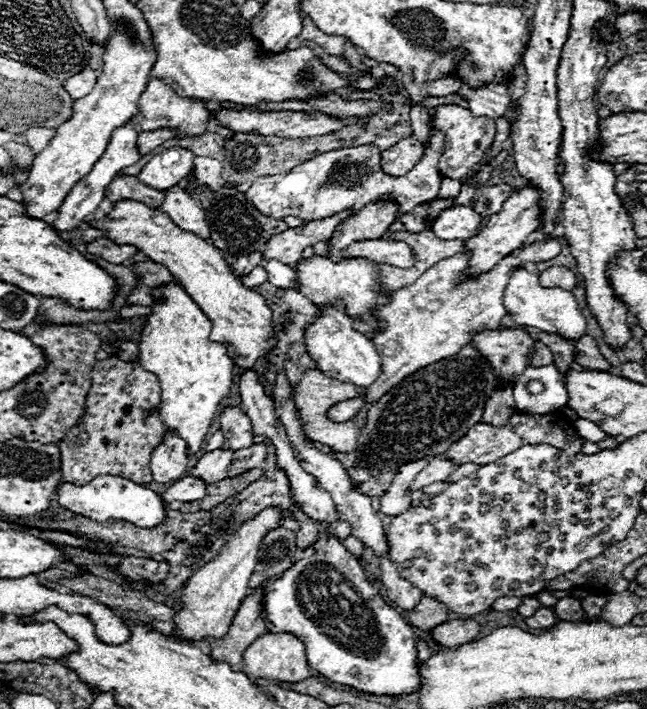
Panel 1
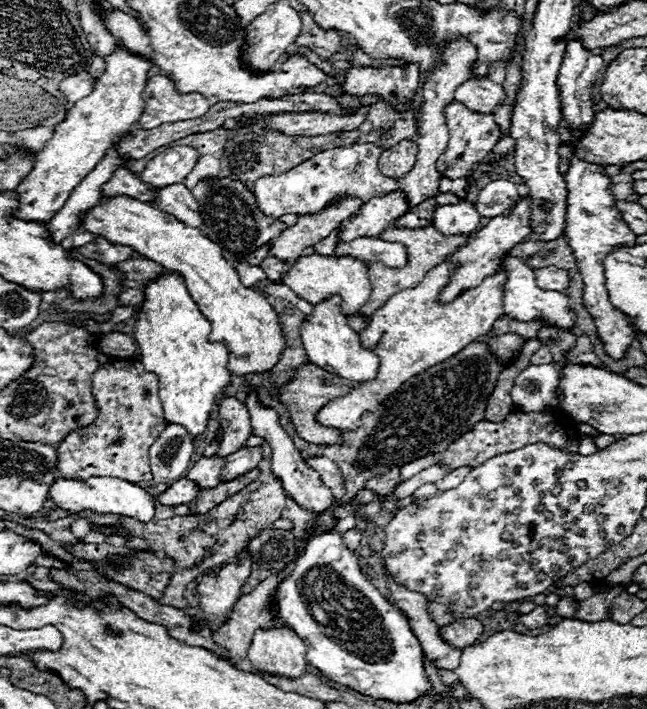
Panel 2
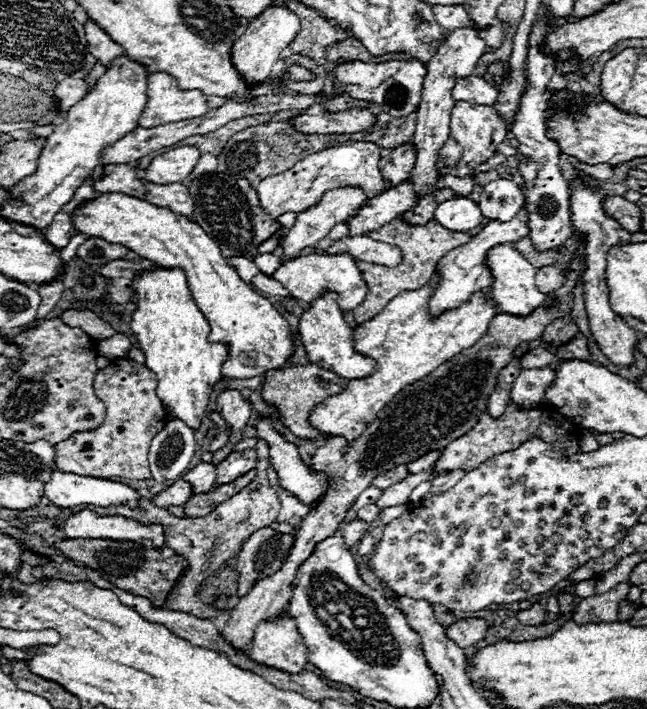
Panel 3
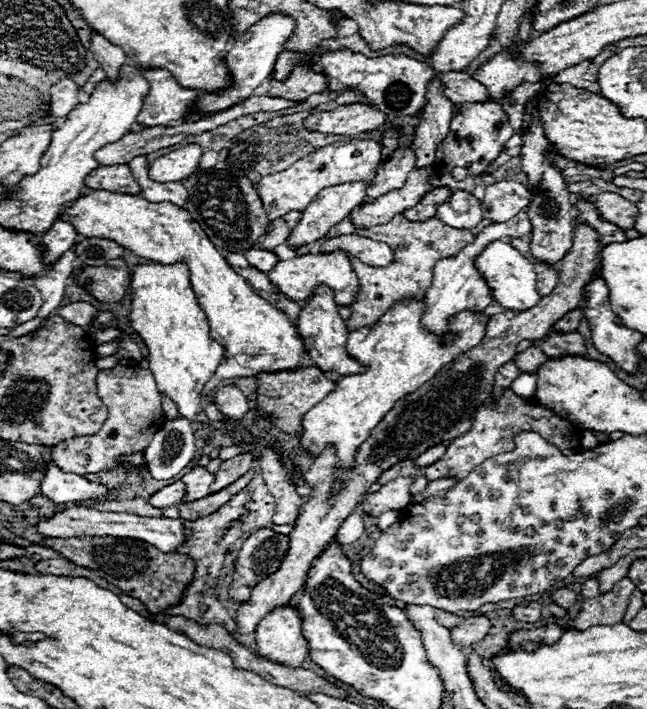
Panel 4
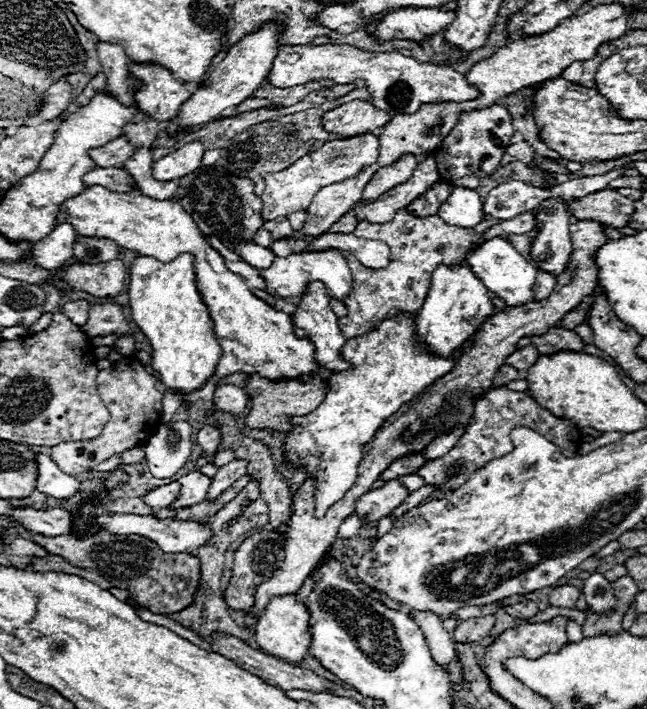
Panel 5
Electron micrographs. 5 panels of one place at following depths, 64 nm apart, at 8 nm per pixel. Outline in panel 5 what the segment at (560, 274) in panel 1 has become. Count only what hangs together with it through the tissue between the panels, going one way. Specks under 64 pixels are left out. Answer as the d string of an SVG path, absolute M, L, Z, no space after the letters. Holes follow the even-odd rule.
M540 270L538 276L536 276L536 284L532 288L532 296L536 296L536 302L548 298L552 294L552 290L554 290L554 284L556 284L556 278L552 274Z

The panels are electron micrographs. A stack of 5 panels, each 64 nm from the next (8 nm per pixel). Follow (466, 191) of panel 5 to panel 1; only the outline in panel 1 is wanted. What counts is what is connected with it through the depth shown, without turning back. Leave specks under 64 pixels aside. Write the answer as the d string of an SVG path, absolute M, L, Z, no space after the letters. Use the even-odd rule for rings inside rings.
M452 206L440 212L432 224L432 232L442 240L468 240L478 234L482 216L472 206Z

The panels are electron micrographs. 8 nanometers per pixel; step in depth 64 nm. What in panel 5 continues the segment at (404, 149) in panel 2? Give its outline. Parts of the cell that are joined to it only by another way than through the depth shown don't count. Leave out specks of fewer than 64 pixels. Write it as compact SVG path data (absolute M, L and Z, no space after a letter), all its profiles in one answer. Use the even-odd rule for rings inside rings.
M408 154L408 156L402 156L396 164L390 164L390 166L380 168L380 170L372 176L372 180L368 182L368 188L364 188L362 200L374 200L374 198L378 198L380 194L392 190L394 186L406 182L406 180L412 176L416 164L418 164L418 160L416 160L412 154Z

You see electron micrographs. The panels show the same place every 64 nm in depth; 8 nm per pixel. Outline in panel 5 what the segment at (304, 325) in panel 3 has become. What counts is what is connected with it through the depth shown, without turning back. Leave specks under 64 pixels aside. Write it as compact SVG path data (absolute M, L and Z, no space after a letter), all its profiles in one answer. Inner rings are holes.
M312 282L304 294L300 296L300 304L296 306L294 314L292 314L292 324L294 324L294 332L298 338L308 338L310 342L314 342L316 346L316 362L320 364L320 368L324 370L346 370L350 368L348 362L342 360L340 350L346 342L346 338L342 336L340 328L338 328L338 318L330 308L330 296L326 294L326 288L322 282ZM318 284L318 288L316 288Z

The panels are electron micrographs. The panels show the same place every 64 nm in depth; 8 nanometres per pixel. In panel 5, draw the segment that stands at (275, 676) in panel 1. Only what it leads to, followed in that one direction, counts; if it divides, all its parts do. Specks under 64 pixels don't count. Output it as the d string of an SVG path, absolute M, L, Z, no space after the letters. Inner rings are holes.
M296 594L288 596L276 596L276 600L268 602L268 608L262 612L260 620L254 626L256 642L264 652L276 658L284 658L288 662L298 662L308 654L312 634L310 634L310 612L304 602L296 598Z

